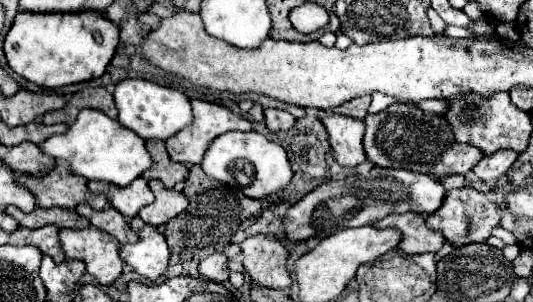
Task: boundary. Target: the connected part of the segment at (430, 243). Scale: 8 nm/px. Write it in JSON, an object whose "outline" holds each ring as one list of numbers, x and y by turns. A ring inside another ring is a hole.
{"outline":[[404,213,404,215,388,215,380,221,372,223,374,227,396,227,402,235,400,241,400,249,404,253,436,253,442,243,446,241,444,235,440,235,438,231,432,231,426,227,424,217,420,213]]}

